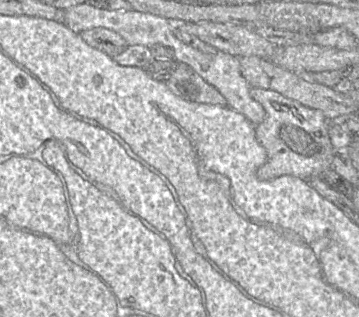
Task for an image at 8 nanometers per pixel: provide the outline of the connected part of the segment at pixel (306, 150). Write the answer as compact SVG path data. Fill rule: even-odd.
M251 88L250 96L259 102L266 112L264 120L255 126L256 138L267 152L267 161L256 172L259 180L269 181L282 175L292 175L308 181L311 177L321 176L331 169L334 154L329 137L330 121L322 111L306 107L273 90Z

